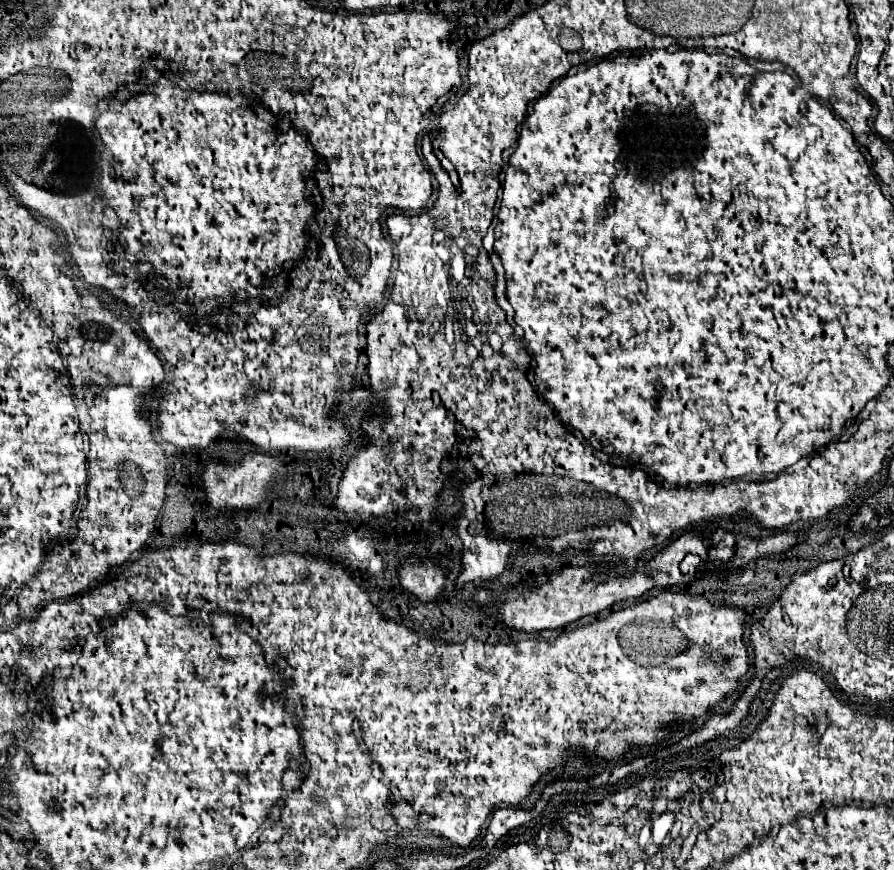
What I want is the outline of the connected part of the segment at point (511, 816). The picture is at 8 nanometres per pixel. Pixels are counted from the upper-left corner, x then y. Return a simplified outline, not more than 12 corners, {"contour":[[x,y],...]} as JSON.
{"contour":[[498,808],[484,848],[492,848],[512,828],[530,822],[534,810]]}

